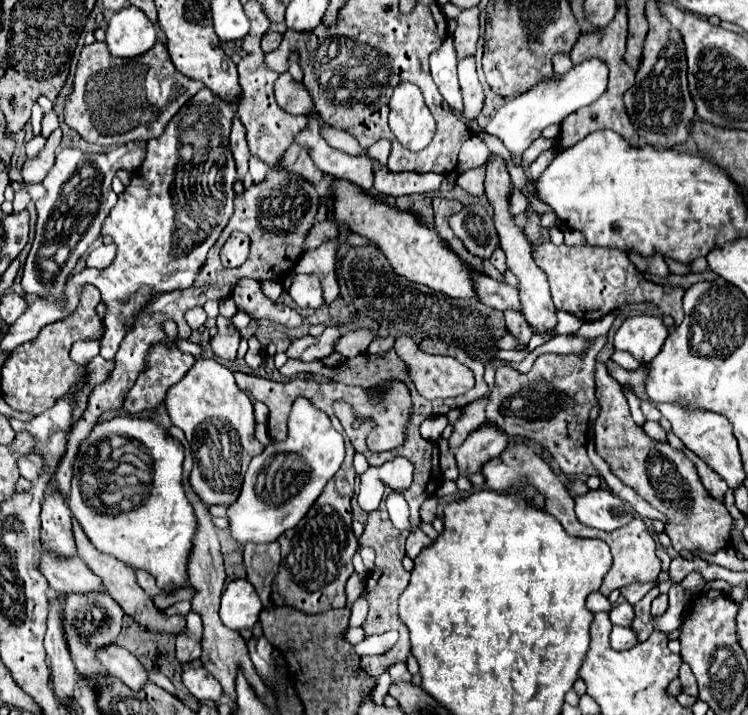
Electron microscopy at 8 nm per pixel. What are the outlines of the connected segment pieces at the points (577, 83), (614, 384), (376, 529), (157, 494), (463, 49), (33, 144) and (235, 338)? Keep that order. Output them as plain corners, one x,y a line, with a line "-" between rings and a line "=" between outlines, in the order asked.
597,56
583,60
581,64
573,66
565,74
553,72
545,80
539,80
535,88
503,104
493,116
493,120
487,124
485,132
501,138
507,150
511,152
511,156
521,156
529,148
529,144
541,136
543,128
551,124
561,124
567,118
567,114
595,102
601,96
601,92
607,88
607,74
609,74
609,68
605,60
=
595,364
595,390
601,404
599,418
595,422
595,452
609,464
609,470
639,496
643,496
653,508
661,510
671,522
667,524
667,536
673,548
679,550
705,550
717,552
731,540
731,514
723,502
715,500
701,484
695,464
687,456
669,444
651,440
631,418
627,398
621,384
607,372
605,364
=
381,504
379,510
369,514
365,532
359,538
359,542
363,546
371,546
377,552
377,560
375,560
377,568
369,574
369,580
367,580
367,586
365,586
365,592
363,592
363,598
369,600
369,616
367,616
367,622
363,624
363,630
367,632
367,636
383,634
387,630
397,630
399,632
399,640
391,648
389,654
385,654
385,656
363,656
365,668
375,678
387,668
387,664
395,664
399,660
407,660
407,654
409,654
409,632
407,632
407,626
399,620
399,614
397,614
397,600
403,594
403,588
409,584
409,572
405,572
403,566
401,566
401,560
405,556
405,538
407,536
409,536
409,530
397,530
393,526
393,522
389,520
385,504
=
115,416
111,420
95,424
90,436
80,445
78,457
80,457
80,452
87,454
88,445
94,447
96,442
102,440
102,437
113,436
113,434
135,438
149,450
149,454
153,458
153,488
151,488
149,498
141,506
133,508
131,512
119,512
115,516
107,516
107,512
97,512
95,508
87,508
87,502
83,498
83,492
81,492
81,488
77,484
77,476
75,476
73,482
71,482
71,492
69,492
69,498
67,498
67,506
69,506
71,514
79,520
81,528
85,530
87,538
91,540
91,544
99,552
111,554
111,556
119,558
121,562
129,564
131,568
147,570
149,574
153,574
157,578
157,584
161,586
161,590
165,594
175,594
177,590
187,588
187,562
189,562
189,554
191,554
191,548
193,548
193,536
195,536
195,514
193,514
191,502
187,500
185,488
181,484
183,482
183,446
181,446
179,440
173,440
161,424
155,424
151,420
143,420
143,418
137,418
137,416
=
477,7
465,10
457,16
459,26
453,34
453,44
455,44
455,54
457,60
471,58
475,56
477,50
477,38
479,38
479,14
481,10
=
35,136
35,138
31,138
31,140
25,144
25,152
27,152
27,156
31,158
31,156
37,156
39,150
43,150
43,146
45,146
45,138
43,138
43,136
=
221,316
217,318
217,326
219,326
219,332
217,332
217,336
211,338
211,350
215,352
215,356
219,356
223,360
235,360
237,346
241,340
239,330
233,326
231,320
221,318

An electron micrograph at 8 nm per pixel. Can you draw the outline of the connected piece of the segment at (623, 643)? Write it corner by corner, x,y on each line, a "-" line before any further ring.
613,626
613,632
611,632
611,648
613,650
629,650
635,644
637,644
637,636
635,636
635,632
631,632
631,628

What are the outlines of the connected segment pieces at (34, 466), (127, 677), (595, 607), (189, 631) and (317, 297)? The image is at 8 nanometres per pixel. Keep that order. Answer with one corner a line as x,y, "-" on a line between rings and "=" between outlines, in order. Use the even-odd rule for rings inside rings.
27,454
27,456
21,456
17,460
17,466
19,466
19,472
21,472
23,478
35,482
39,478
41,468
43,468
43,460
39,456
35,456
35,454
=
109,644
103,650
99,650
97,656
103,662
103,666
109,670
109,674
119,678
131,690
139,690
149,682
147,670
129,650
117,644
=
593,592
589,598
587,598
587,608
591,612
609,612
613,606
611,602
607,600
607,596
603,596
601,592
=
189,612
187,614
187,626
185,632
177,636
177,658
187,664
197,660
202,653
201,642
203,638
203,624
199,614
=
297,274
289,288
289,296
297,302
297,306
313,310
319,308
323,304
323,290
319,278
311,274

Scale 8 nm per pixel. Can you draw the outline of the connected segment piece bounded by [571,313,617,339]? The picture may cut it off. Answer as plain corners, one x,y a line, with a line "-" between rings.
609,313
600,320
585,322
577,332
571,335
581,336
590,339
593,339
597,336
606,335
616,317
617,316
614,313

